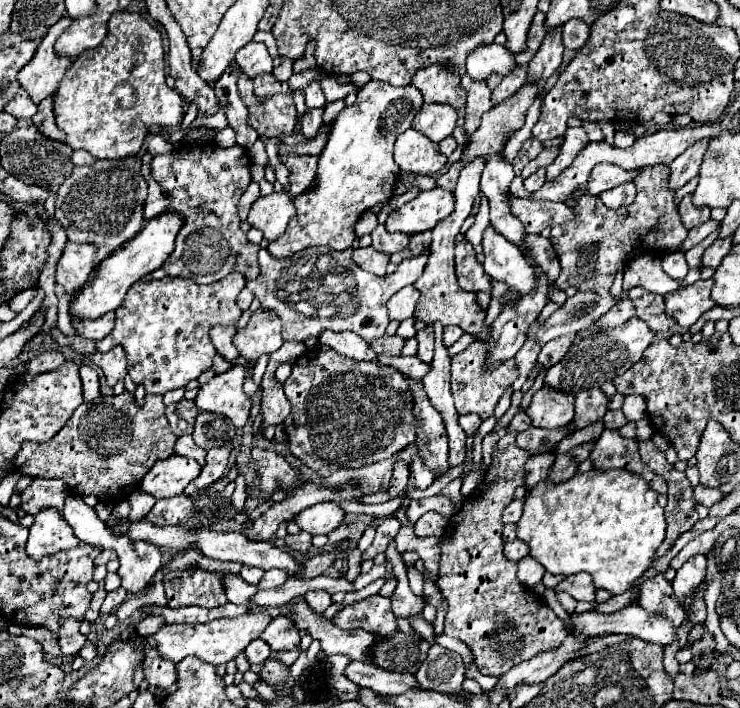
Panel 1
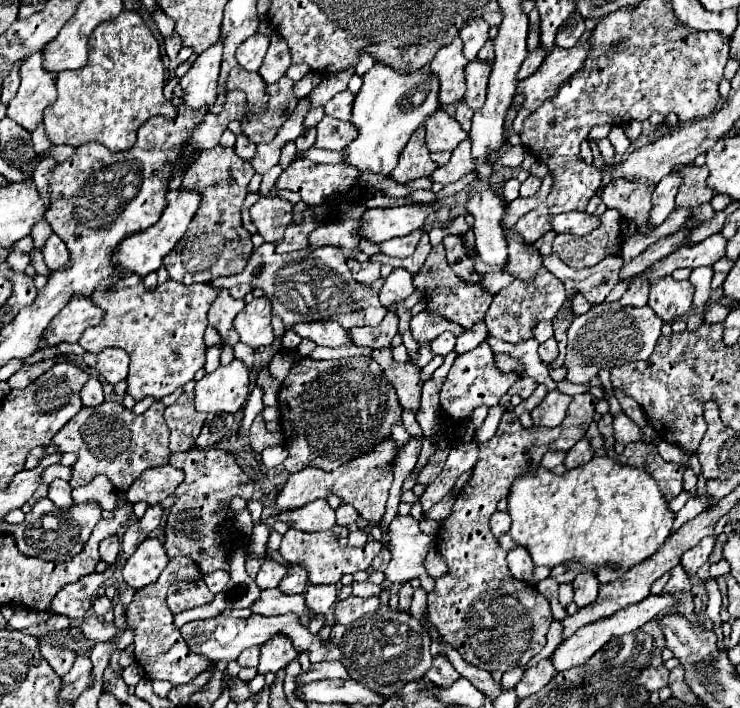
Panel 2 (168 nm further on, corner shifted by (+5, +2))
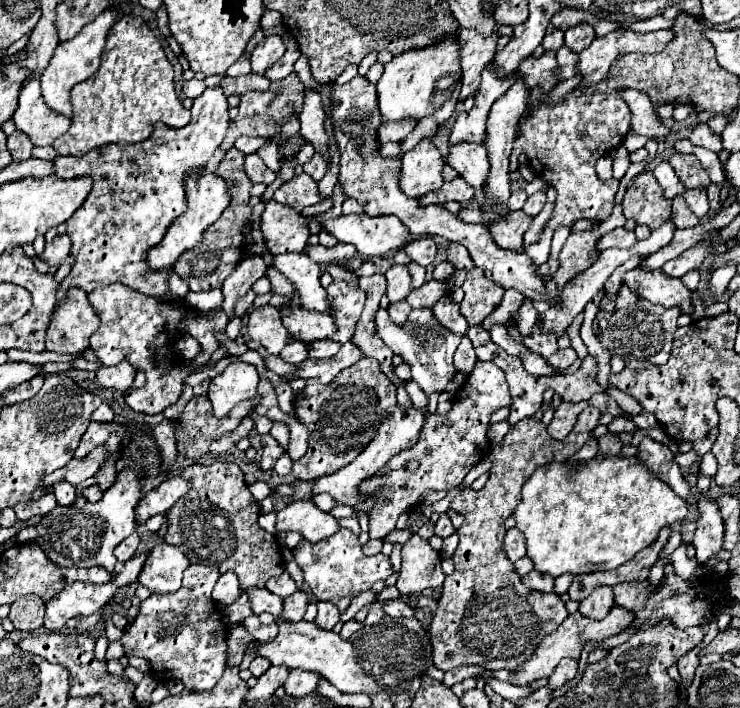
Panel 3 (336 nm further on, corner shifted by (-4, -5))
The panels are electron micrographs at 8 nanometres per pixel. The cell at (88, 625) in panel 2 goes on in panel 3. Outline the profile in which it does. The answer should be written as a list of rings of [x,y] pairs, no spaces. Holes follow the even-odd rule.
[[[190,565],[184,571],[184,579],[182,579],[182,587],[172,593],[172,595],[156,595],[152,593],[146,601],[142,601],[140,605],[140,613],[134,619],[134,623],[130,623],[124,629],[124,635],[120,637],[120,643],[126,651],[126,657],[144,657],[150,663],[152,675],[160,681],[182,681],[186,689],[192,691],[210,691],[218,679],[222,677],[224,669],[226,669],[226,625],[222,621],[222,615],[218,611],[218,607],[214,605],[212,599],[212,587],[216,585],[220,573],[216,571],[216,567],[206,567],[206,565]]]

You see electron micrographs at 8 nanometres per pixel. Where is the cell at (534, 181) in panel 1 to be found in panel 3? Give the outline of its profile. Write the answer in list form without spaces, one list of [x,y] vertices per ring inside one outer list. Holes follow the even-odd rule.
[[[538,191],[538,193],[534,193],[534,195],[530,195],[530,197],[526,199],[526,205],[522,207],[522,211],[524,211],[526,215],[538,215],[538,213],[542,211],[544,203],[546,203],[546,193],[544,193],[544,191]]]

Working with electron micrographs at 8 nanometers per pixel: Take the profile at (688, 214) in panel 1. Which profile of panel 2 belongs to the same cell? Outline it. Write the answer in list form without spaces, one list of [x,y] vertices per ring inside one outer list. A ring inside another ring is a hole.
[[[681,164],[681,166],[675,166],[675,170],[683,180],[681,180],[681,186],[679,186],[679,192],[677,192],[677,206],[697,206],[697,204],[703,204],[703,202],[709,202],[715,192],[707,186],[707,176],[709,176],[709,170],[705,166],[693,166],[693,164]]]

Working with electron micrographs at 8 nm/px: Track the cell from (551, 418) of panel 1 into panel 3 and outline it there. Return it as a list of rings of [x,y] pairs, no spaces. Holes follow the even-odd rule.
[[[584,401],[584,403],[562,403],[562,405],[554,411],[552,423],[546,427],[548,433],[550,433],[550,437],[554,437],[554,439],[564,439],[564,437],[572,431],[572,427],[574,427],[574,423],[576,423],[576,417],[580,415],[580,411],[584,411],[584,407],[588,407],[586,401]]]

